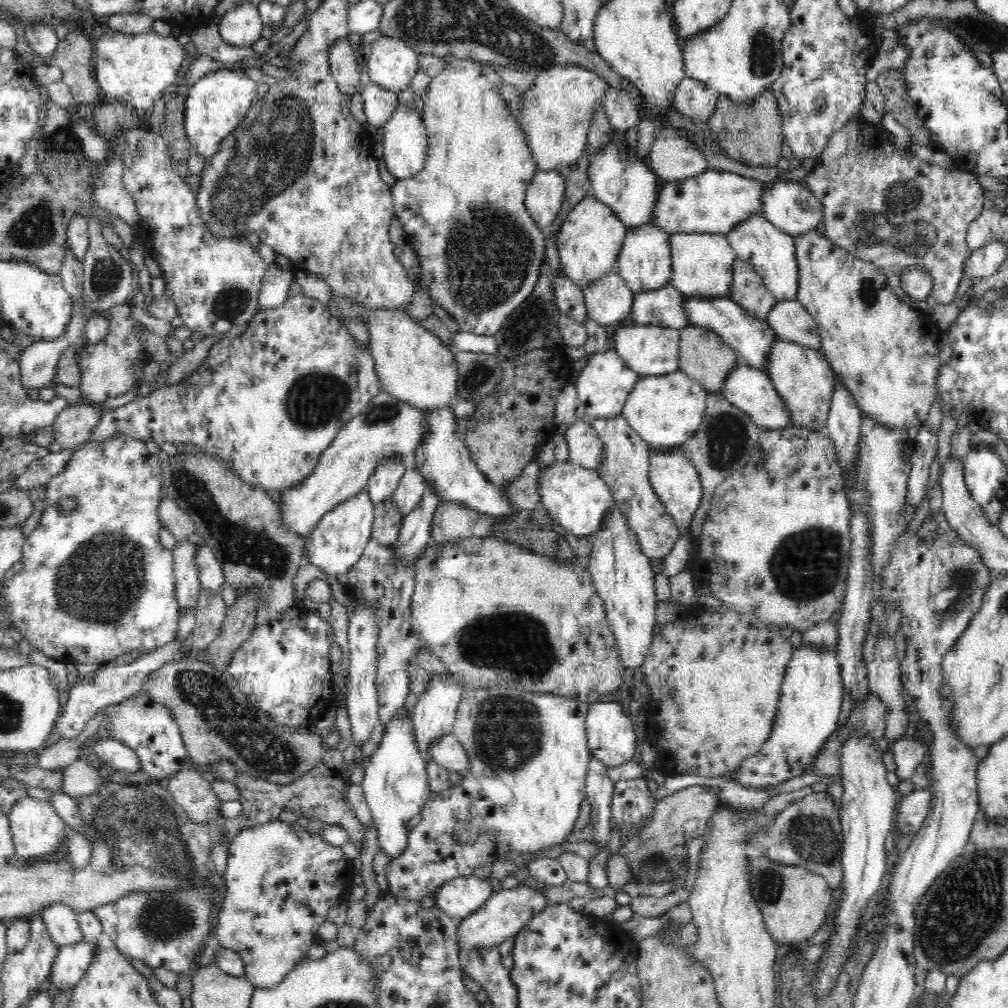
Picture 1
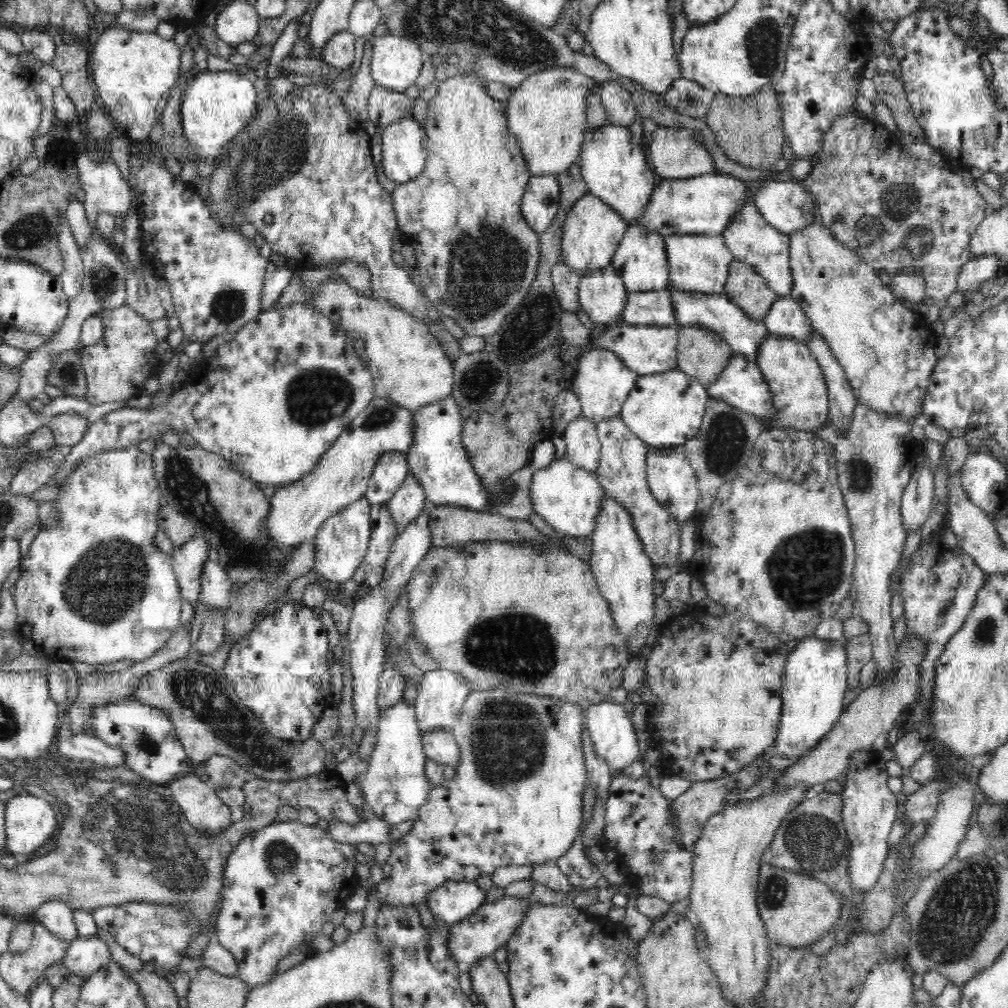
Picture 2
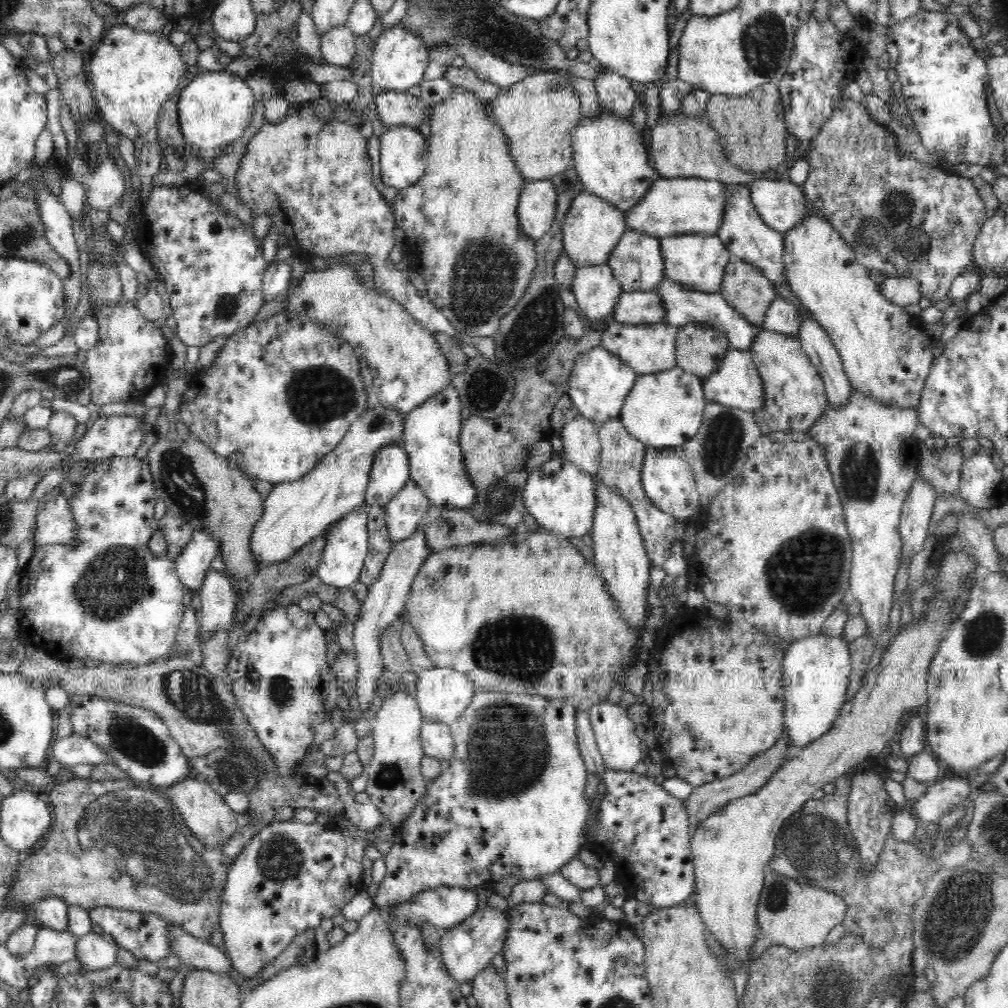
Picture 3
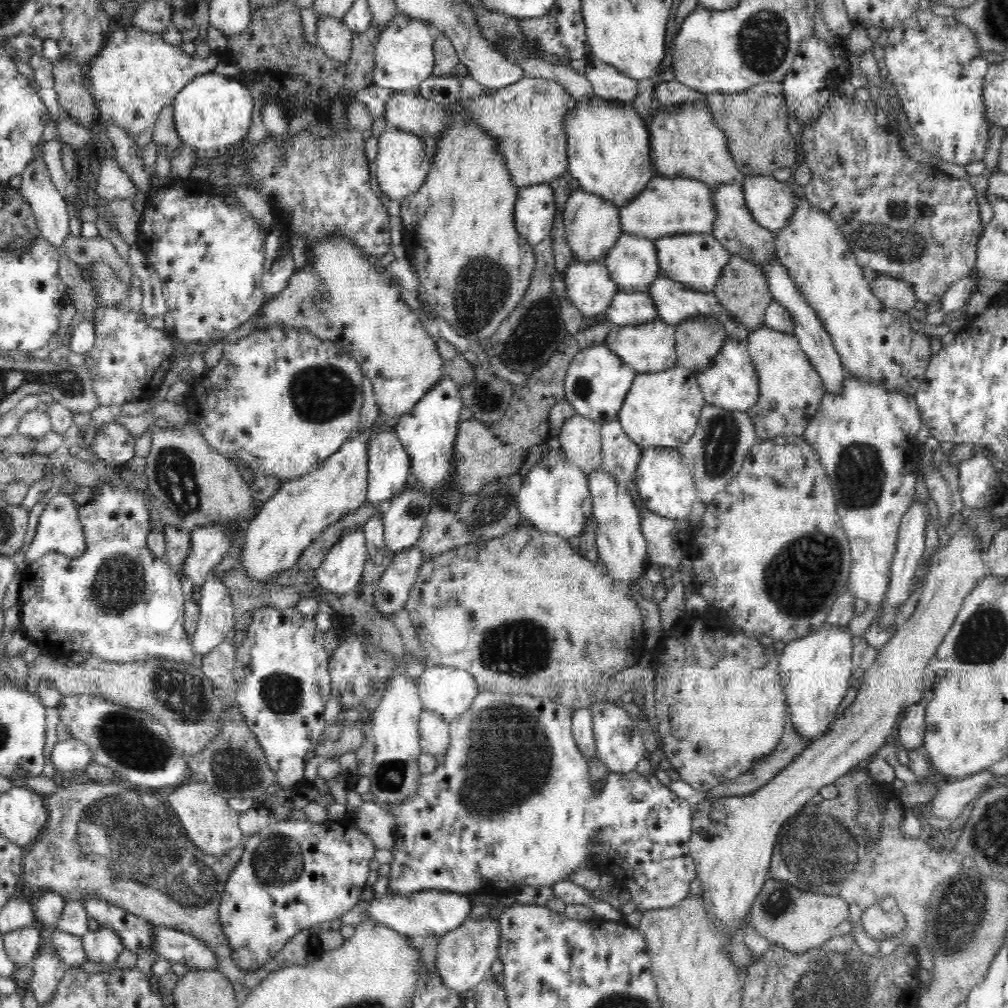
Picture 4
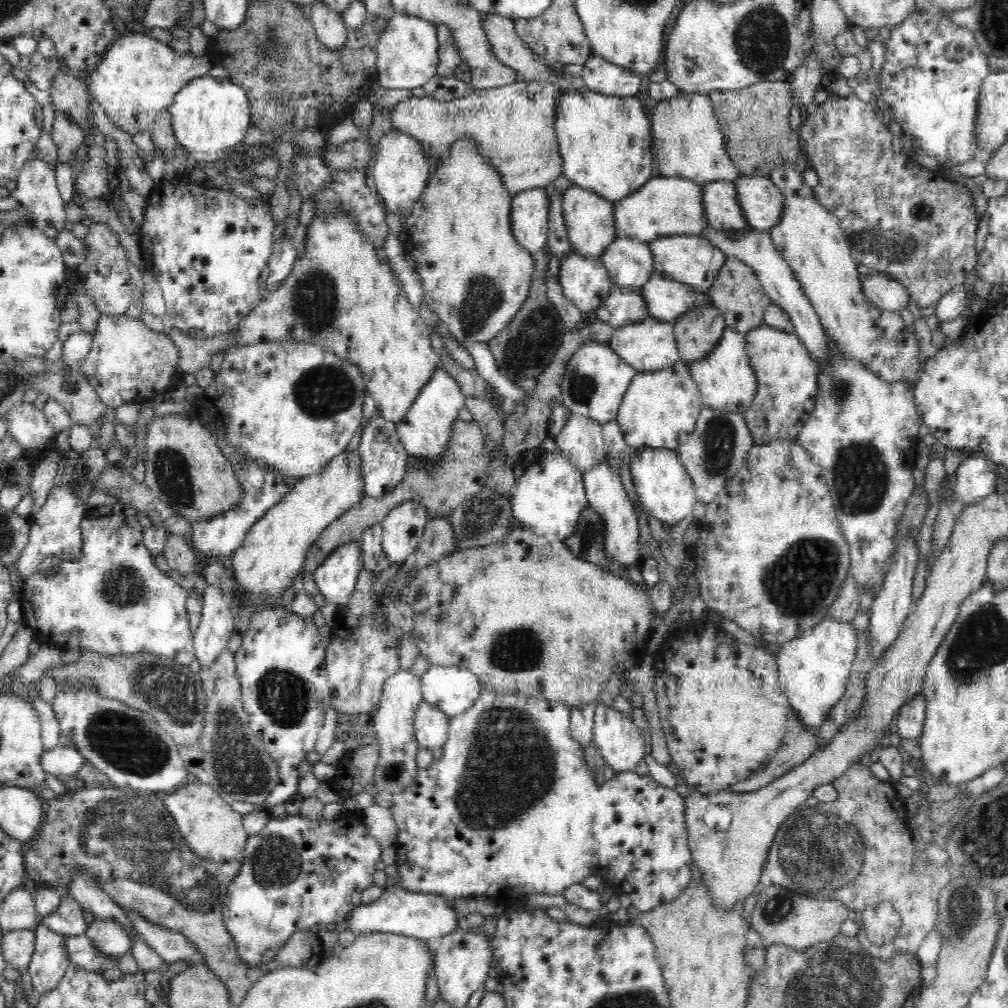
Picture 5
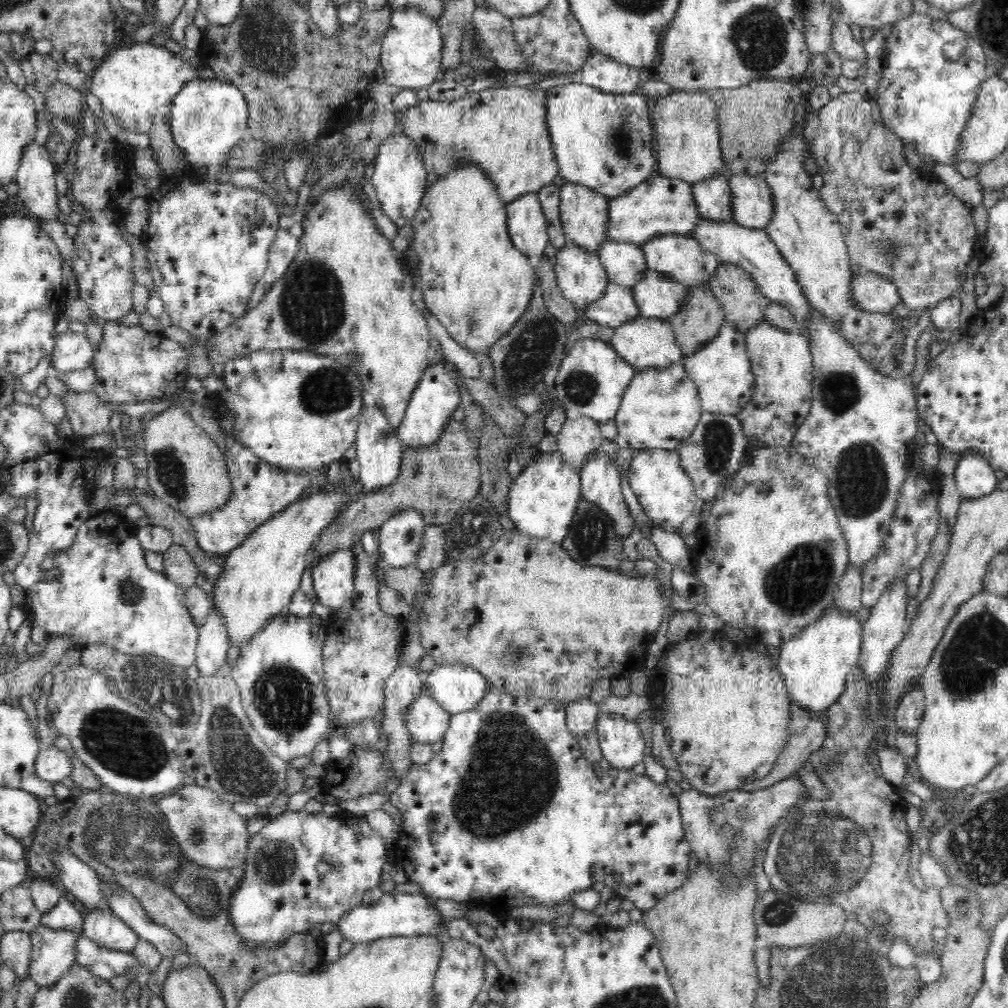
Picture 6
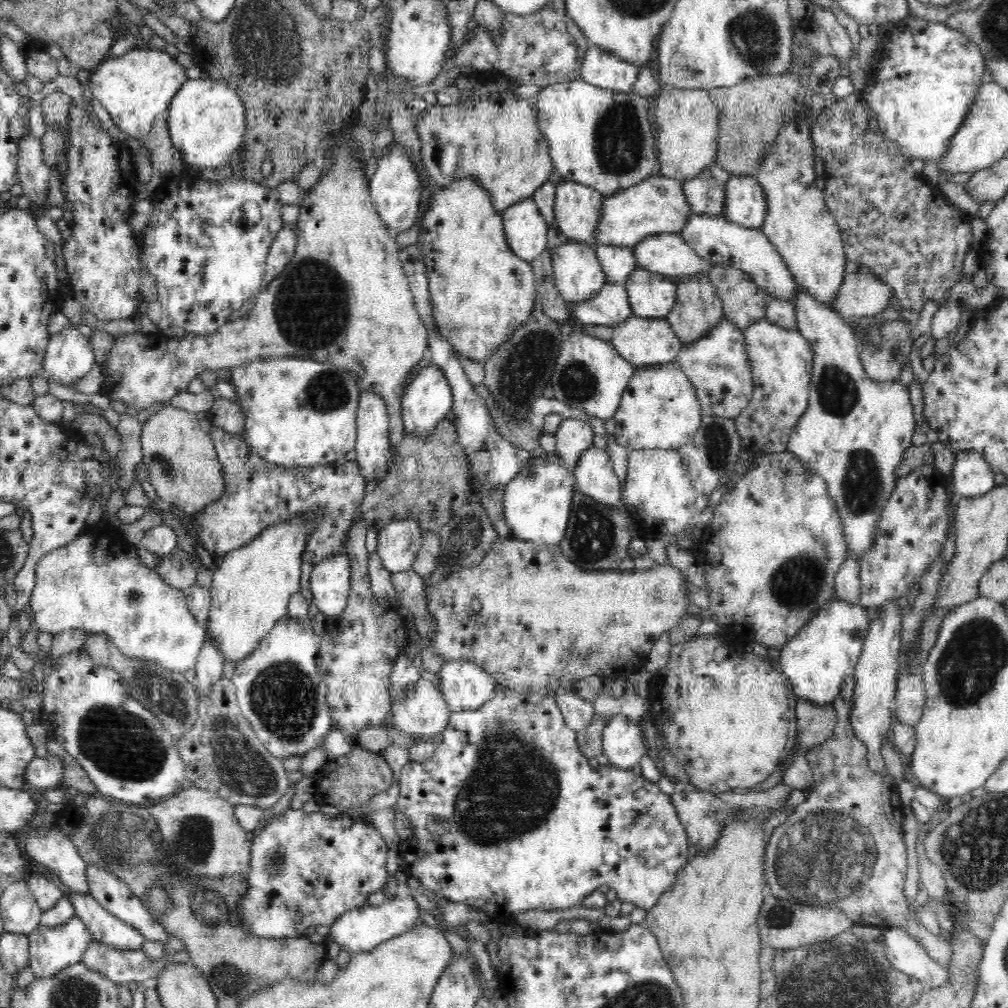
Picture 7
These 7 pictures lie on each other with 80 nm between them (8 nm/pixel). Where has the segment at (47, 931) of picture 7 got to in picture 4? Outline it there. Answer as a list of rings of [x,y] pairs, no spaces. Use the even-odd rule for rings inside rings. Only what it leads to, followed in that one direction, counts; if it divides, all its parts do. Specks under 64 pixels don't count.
[[[50,947],[42,949],[31,964],[33,964],[32,979],[28,982],[38,1005],[42,1006],[56,994],[58,984],[65,975],[68,966]]]

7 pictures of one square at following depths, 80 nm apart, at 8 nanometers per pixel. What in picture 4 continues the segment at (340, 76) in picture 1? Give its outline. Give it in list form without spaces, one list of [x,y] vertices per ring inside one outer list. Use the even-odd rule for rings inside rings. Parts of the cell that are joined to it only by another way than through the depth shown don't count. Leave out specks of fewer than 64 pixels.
[[[317,18],[317,45],[326,55],[338,60],[348,60],[354,47],[355,32],[338,18]]]

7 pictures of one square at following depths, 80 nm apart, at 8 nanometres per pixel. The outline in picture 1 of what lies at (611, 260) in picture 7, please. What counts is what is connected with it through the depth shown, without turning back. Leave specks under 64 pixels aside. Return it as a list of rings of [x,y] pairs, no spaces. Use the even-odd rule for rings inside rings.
[[[650,223],[630,228],[615,262],[615,271],[635,293],[653,291],[670,284],[672,276],[670,234]]]

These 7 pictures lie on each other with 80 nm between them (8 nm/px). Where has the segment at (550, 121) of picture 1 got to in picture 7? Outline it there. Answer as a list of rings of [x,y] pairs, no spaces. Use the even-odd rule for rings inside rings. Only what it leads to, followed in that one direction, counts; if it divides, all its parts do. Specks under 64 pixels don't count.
[[[504,91],[473,97],[471,101],[452,103],[442,106],[436,103],[425,114],[416,116],[416,131],[420,135],[420,156],[425,170],[437,183],[438,188],[446,188],[452,180],[473,178],[481,187],[490,193],[492,206],[496,212],[510,208],[512,204],[524,198],[532,197],[533,193],[548,178],[554,164],[549,155],[549,146],[537,125],[537,114],[532,100],[517,99],[512,92]]]

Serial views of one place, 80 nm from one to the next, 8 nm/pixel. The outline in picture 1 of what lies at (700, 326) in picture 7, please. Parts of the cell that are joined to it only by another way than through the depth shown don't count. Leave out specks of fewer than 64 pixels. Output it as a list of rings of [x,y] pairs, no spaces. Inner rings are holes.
[[[688,325],[680,329],[679,370],[696,380],[706,391],[718,393],[724,387],[732,368],[738,366],[737,352],[726,344],[712,329]]]

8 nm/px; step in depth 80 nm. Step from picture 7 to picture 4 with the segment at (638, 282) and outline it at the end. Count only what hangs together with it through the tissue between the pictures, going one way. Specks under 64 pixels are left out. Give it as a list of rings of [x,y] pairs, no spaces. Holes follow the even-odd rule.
[[[658,276],[652,281],[652,284],[649,284],[647,293],[651,296],[654,306],[656,307],[657,319],[664,321],[666,324],[676,326],[679,322],[691,319],[692,317],[710,315],[716,317],[716,319],[724,325],[724,331],[726,331],[727,335],[744,342],[748,338],[750,330],[745,330],[741,324],[734,322],[722,310],[719,300],[714,296],[713,292],[698,292],[668,277]]]

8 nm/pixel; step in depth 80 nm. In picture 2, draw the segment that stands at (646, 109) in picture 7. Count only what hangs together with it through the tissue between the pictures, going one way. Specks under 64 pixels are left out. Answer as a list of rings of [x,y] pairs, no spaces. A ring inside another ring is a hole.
[[[608,123],[599,129],[587,129],[583,134],[579,158],[580,173],[589,193],[620,213],[628,225],[635,222],[643,211],[659,178],[650,168],[642,146],[632,142],[630,129]]]

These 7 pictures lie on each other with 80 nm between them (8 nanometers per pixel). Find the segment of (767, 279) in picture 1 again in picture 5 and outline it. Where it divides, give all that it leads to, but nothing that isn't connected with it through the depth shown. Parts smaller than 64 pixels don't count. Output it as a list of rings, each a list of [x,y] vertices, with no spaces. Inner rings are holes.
[[[712,181],[702,187],[704,214],[708,226],[722,233],[754,230],[744,218],[733,182]]]

